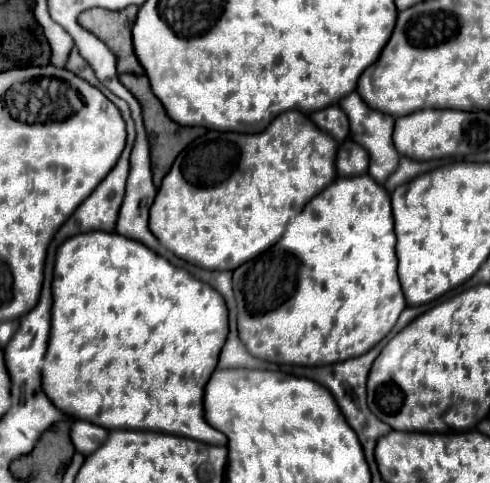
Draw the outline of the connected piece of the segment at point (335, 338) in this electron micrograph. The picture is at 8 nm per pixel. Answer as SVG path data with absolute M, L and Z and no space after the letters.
M353 176L353 178L337 178L333 184L329 184L319 196L315 196L303 212L299 212L295 218L289 220L285 234L281 240L271 246L265 254L259 258L253 258L233 270L233 292L237 300L237 330L239 340L243 340L245 348L259 360L275 362L275 364L291 364L291 366L323 366L323 364L335 364L349 360L351 356L359 356L373 348L397 322L399 314L403 312L405 298L397 280L397 256L395 256L395 232L393 232L393 216L391 216L391 202L383 186L375 184L371 176Z

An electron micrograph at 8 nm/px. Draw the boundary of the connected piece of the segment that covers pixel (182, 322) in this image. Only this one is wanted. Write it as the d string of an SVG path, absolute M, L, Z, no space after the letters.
M87 232L87 234L77 234L69 240L65 240L57 248L51 294L53 294L51 338L49 338L49 346L47 346L47 356L43 358L41 376L43 376L43 392L47 392L47 396L51 396L51 402L61 412L67 412L67 416L71 416L75 420L91 420L91 424L99 424L109 430L117 430L117 428L153 430L153 432L195 438L195 440L207 442L207 444L219 444L219 446L227 444L227 438L219 430L209 426L203 416L203 390L205 390L209 376L213 374L213 370L217 366L219 352L221 352L221 346L227 336L227 308L217 290L213 290L211 286L189 276L185 270L171 266L165 258L155 256L155 252L151 252L147 246L143 246L135 240L129 240L115 232Z

